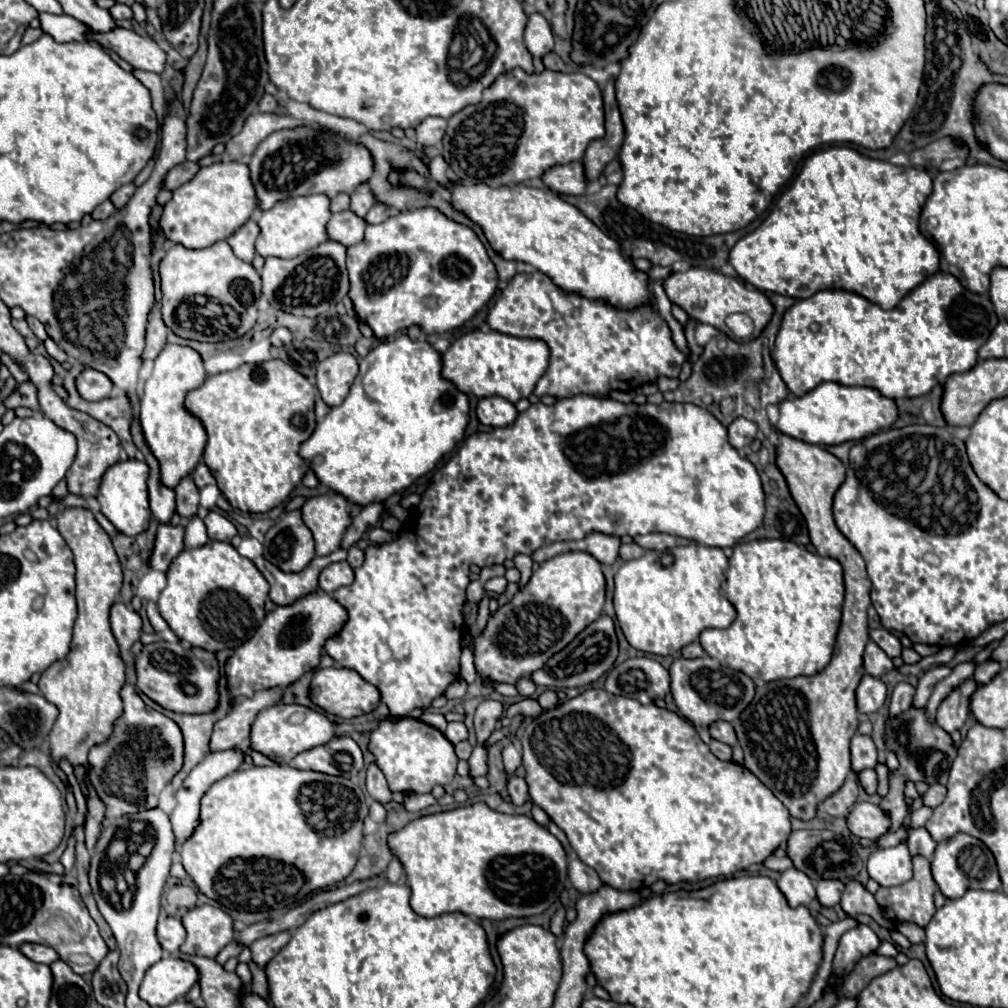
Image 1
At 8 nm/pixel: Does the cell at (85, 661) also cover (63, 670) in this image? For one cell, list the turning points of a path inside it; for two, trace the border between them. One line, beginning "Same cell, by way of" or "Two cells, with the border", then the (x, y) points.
Same cell, by way of (78, 676)

